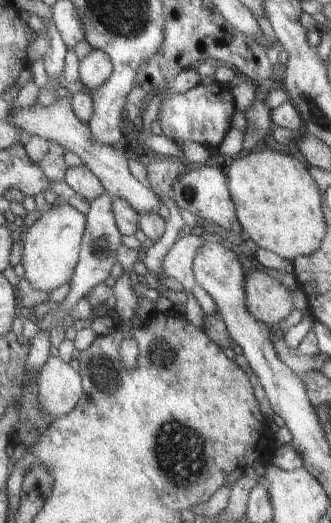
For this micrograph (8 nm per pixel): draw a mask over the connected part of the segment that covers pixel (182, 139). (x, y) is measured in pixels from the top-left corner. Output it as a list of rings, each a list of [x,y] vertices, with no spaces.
[[[218,81],[210,85],[202,82],[186,93],[171,92],[166,95],[157,119],[163,127],[163,133],[175,139],[176,143],[198,142],[209,148],[219,148],[232,129],[232,119],[236,112],[236,95],[230,85]]]

